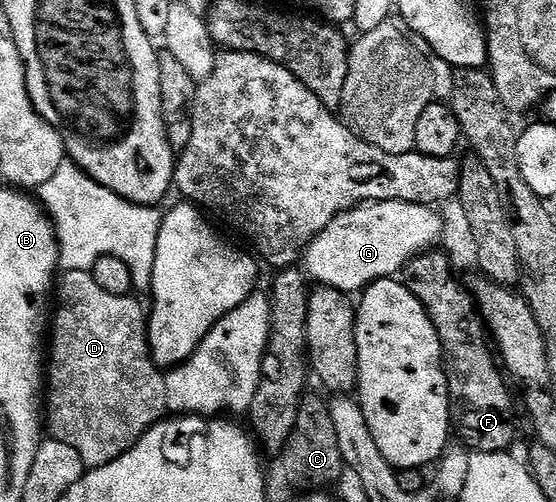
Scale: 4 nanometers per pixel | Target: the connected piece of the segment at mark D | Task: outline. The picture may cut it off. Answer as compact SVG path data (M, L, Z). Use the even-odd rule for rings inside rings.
M64 271L62 276L57 284L59 309L55 312L55 329L49 332L51 364L49 360L45 372L45 428L51 431L50 439L73 446L88 469L100 468L121 458L121 454L168 415L167 377L151 357L151 346L147 343L148 317L144 305L142 308L134 295L118 296L101 290L90 271Z

